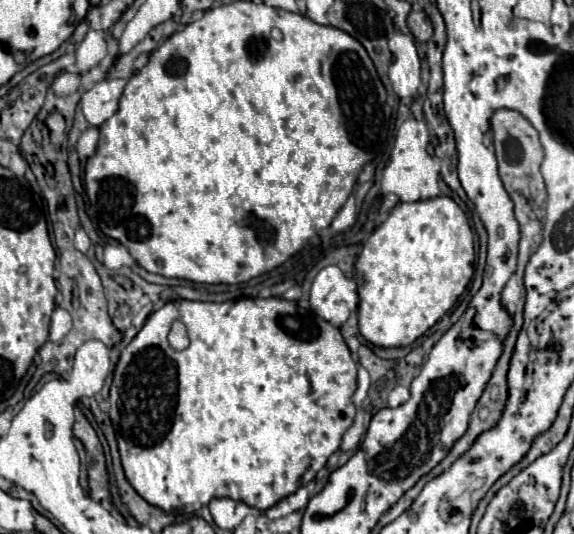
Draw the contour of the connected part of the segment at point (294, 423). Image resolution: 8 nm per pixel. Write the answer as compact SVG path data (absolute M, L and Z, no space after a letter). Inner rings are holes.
M244 297L224 303L178 299L178 301L168 301L162 309L152 313L146 319L144 327L138 331L138 335L122 349L114 369L114 381L110 385L108 401L110 401L110 419L114 423L126 479L150 505L156 505L166 513L170 511L192 513L208 505L210 499L214 497L230 497L236 501L244 501L254 509L266 511L268 507L276 505L282 497L310 483L316 477L316 473L326 465L328 457L340 447L342 435L352 425L356 415L356 407L352 403L354 391L356 391L356 363L352 359L348 345L344 343L344 337L340 335L340 329L328 325L328 321L316 317L316 313L312 313L310 309L302 309L294 301L286 301L280 297L268 297L268 299ZM176 319L180 319L188 327L190 345L184 351L174 351L168 343L168 331L172 321Z

